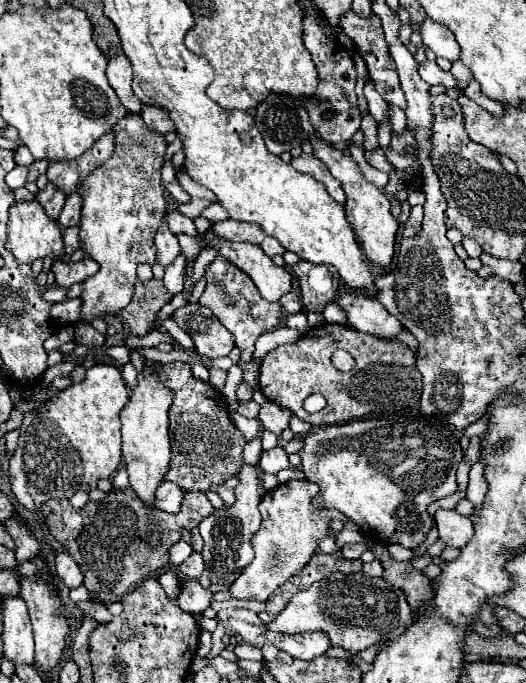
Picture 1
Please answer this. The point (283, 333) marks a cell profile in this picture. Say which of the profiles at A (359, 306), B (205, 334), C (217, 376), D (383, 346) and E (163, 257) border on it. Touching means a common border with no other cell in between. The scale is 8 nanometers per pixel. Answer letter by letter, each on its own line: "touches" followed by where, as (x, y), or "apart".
A: apart
B: apart
C: apart
D: touches (280, 345)
E: apart

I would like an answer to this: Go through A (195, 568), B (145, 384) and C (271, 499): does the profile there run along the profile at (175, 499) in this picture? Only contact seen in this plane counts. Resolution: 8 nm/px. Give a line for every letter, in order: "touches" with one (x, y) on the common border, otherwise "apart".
A: apart
B: touches (155, 492)
C: apart

